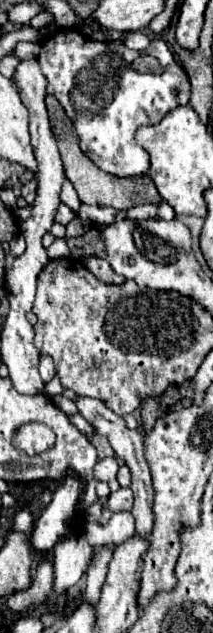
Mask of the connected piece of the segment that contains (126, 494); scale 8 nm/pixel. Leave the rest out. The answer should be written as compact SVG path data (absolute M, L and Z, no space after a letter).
M118 489L116 493L110 493L108 497L108 509L110 511L130 511L132 509L132 503L134 503L134 495L132 495L132 489Z

